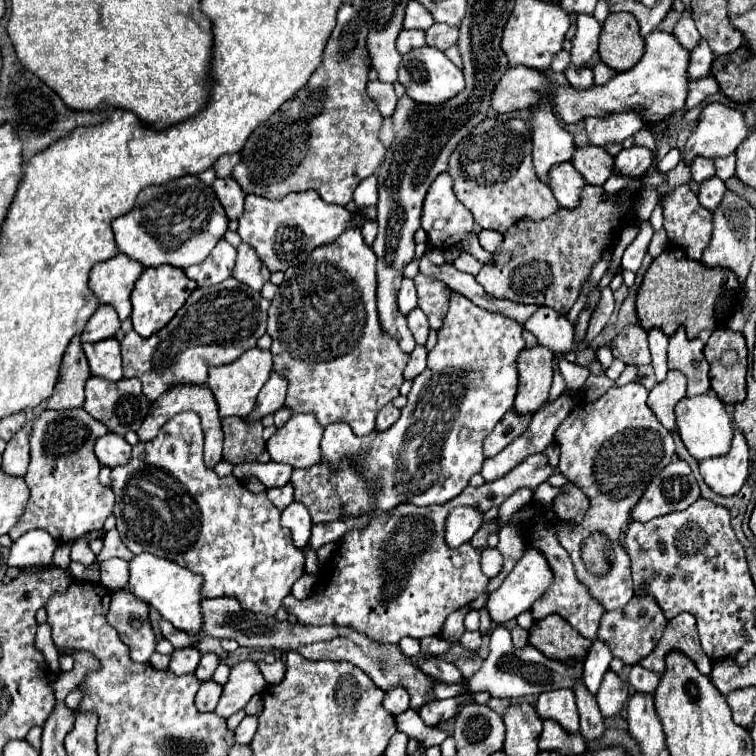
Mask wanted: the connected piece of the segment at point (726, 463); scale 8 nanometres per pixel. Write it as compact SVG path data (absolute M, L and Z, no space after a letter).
M735 429L731 451L717 459L701 461L701 477L711 487L711 491L731 497L739 493L747 479L749 447L739 429Z

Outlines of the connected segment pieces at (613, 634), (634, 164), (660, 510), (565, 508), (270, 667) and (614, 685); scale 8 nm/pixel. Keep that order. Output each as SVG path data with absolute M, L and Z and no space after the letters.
M633 597L623 607L623 615L607 615L607 613L603 615L597 637L611 649L613 657L621 659L627 665L635 665L635 663L639 663L639 659L647 657L655 649L657 641L661 639L661 635L665 631L665 625L667 625L667 619L665 619L661 607L657 607L657 603L651 597L647 597L647 599Z
M631 147L631 149L623 149L617 157L615 157L615 171L619 171L623 177L633 177L639 179L645 175L645 171L653 165L651 161L651 151L645 147Z
M677 459L651 479L647 491L643 491L639 503L635 505L635 511L631 511L631 519L645 523L671 511L683 511L697 499L699 485L689 465Z
M567 483L565 487L565 493L557 495L555 499L555 515L561 517L567 517L567 519L575 519L575 521L581 521L583 519L583 513L587 513L587 507L589 507L589 499L587 495L583 495L581 489L577 489L573 483Z
M276 660L275 663L272 664L259 661L257 665L259 665L259 671L263 673L263 677L265 677L268 685L280 683L286 673L286 666L281 660Z
M607 671L595 699L603 717L617 717L629 699L627 683L621 681L613 671Z

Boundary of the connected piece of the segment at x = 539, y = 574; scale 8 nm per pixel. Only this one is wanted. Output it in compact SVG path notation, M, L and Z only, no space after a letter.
M525 549L523 557L515 563L513 571L505 577L505 581L501 583L501 587L497 591L493 591L485 603L485 609L489 611L491 621L495 623L507 623L511 619L515 619L519 613L527 611L535 599L539 599L543 595L543 591L551 585L553 577L551 577L551 569L547 565L547 561L543 559L543 555L535 549Z

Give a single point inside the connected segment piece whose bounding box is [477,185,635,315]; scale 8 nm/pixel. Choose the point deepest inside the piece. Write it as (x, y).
(545, 262)

